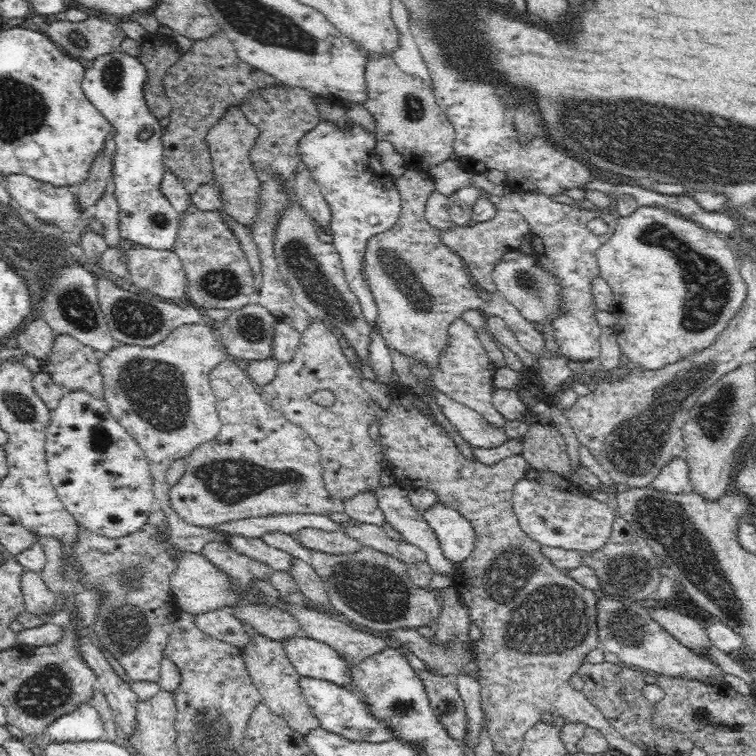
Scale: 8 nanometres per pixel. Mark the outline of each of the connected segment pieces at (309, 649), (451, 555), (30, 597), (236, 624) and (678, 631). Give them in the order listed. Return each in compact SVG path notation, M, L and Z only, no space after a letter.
M300 634L282 639L281 644L298 675L351 688L351 666L332 646Z
M436 501L422 516L434 530L444 557L456 568L462 565L475 548L475 529L469 520L441 501Z
M25 569L20 577L25 610L34 616L53 614L56 600L39 573Z
M218 609L193 615L193 621L202 632L235 647L245 647L249 641L244 624L226 610Z
M658 608L652 611L653 619L680 644L704 655L707 652L705 648L712 647L704 624L674 609Z

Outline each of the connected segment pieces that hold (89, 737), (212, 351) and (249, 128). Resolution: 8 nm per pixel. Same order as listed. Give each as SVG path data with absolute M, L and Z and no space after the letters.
M90 702L58 717L58 720L54 720L46 728L46 732L56 741L106 741L102 723L99 722L98 709Z
M200 323L176 328L153 347L117 343L104 358L98 360L103 378L103 398L108 410L136 439L147 456L153 483L152 500L168 517L170 545L182 552L202 554L206 544L223 539L223 535L216 530L186 523L171 507L171 485L166 482L166 472L174 460L185 459L200 444L218 436L222 422L215 408L210 372L229 357L212 328Z
M240 104L235 105L226 112L225 116L219 120L218 124L210 129L206 136L207 147L210 148L211 159L214 172L212 182L222 191L224 199L224 211L239 224L250 226L255 221L257 215L257 202L260 195L262 181L255 176L249 153L259 131L250 120L240 111Z

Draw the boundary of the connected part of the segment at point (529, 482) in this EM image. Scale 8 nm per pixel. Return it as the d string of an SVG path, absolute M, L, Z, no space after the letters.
M526 472L515 482L512 506L523 532L540 546L594 552L605 546L616 515L604 503L594 502L550 472Z

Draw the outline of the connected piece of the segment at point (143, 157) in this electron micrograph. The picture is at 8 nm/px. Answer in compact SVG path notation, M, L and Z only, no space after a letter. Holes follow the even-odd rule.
M120 49L117 54L103 55L95 61L94 66L85 73L82 88L100 115L116 128L118 150L116 150L116 166L113 166L113 160L111 160L111 174L116 174L116 198L118 198L118 204L122 208L122 212L120 212L122 238L151 249L174 251L180 213L175 211L172 203L162 195L160 189L165 173L163 166L164 145L161 139L163 127L160 124L160 119L151 113L148 103L143 98L144 82L147 78L148 73L146 68L139 63L139 58L129 56ZM145 126L150 126L154 130L154 135L149 141L140 141L138 140L138 133Z

